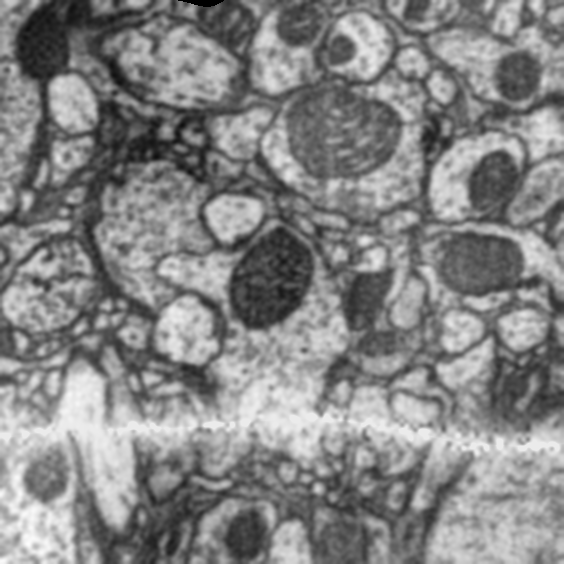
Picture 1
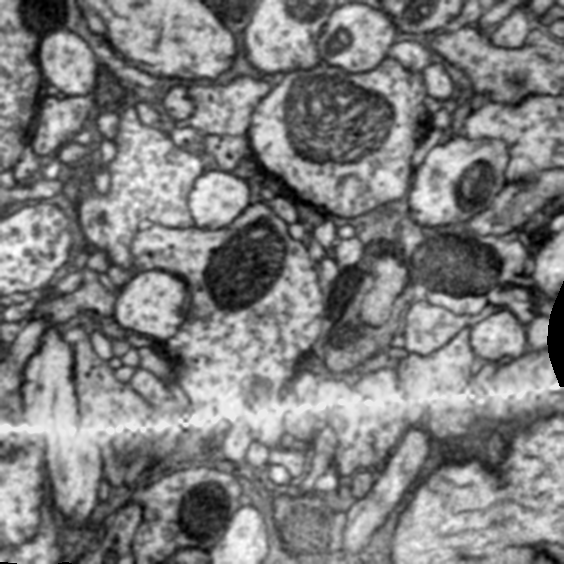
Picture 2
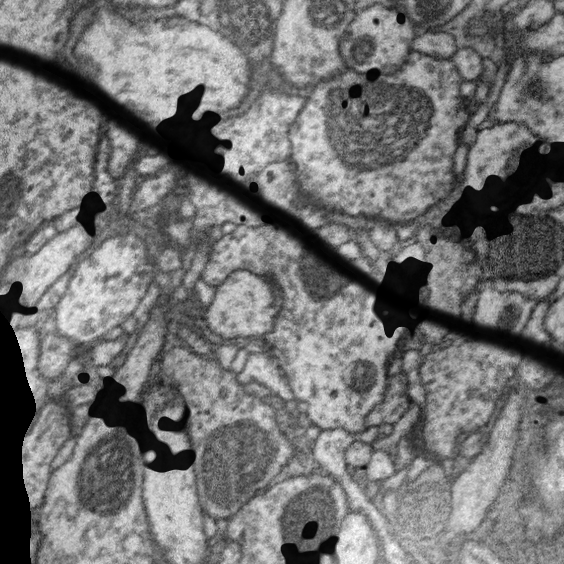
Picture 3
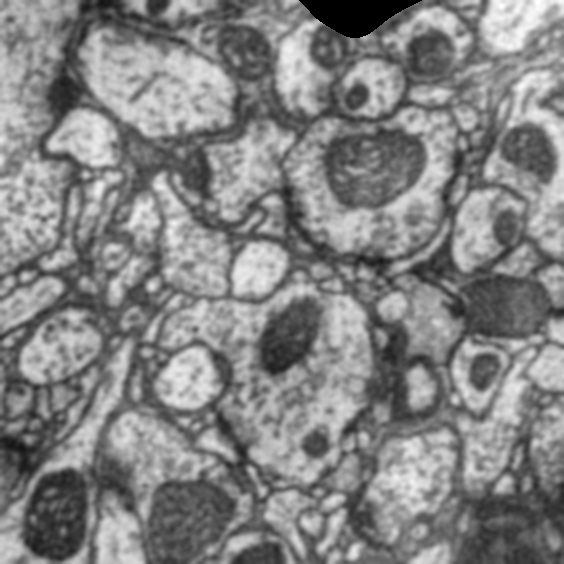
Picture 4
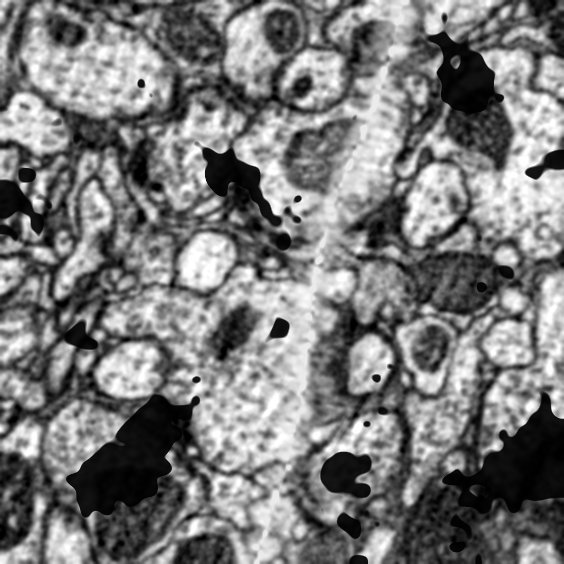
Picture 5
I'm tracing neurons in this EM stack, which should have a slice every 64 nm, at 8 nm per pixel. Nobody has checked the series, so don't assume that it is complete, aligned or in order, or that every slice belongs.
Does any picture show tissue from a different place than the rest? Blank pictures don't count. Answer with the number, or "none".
none

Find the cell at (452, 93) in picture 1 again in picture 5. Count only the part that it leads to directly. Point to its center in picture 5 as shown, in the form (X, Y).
(420, 89)

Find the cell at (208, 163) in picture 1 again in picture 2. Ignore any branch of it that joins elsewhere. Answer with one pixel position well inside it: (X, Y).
(228, 150)

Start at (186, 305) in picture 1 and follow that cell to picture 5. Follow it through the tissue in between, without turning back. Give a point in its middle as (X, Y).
(135, 370)

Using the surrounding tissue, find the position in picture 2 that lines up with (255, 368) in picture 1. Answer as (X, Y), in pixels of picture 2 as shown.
(224, 346)

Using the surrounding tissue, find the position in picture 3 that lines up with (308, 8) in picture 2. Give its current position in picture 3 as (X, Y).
(328, 18)

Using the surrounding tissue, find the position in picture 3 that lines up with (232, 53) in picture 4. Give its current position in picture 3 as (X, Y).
(232, 18)

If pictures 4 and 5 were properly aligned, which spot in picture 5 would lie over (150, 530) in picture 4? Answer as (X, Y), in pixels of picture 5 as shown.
(96, 518)

